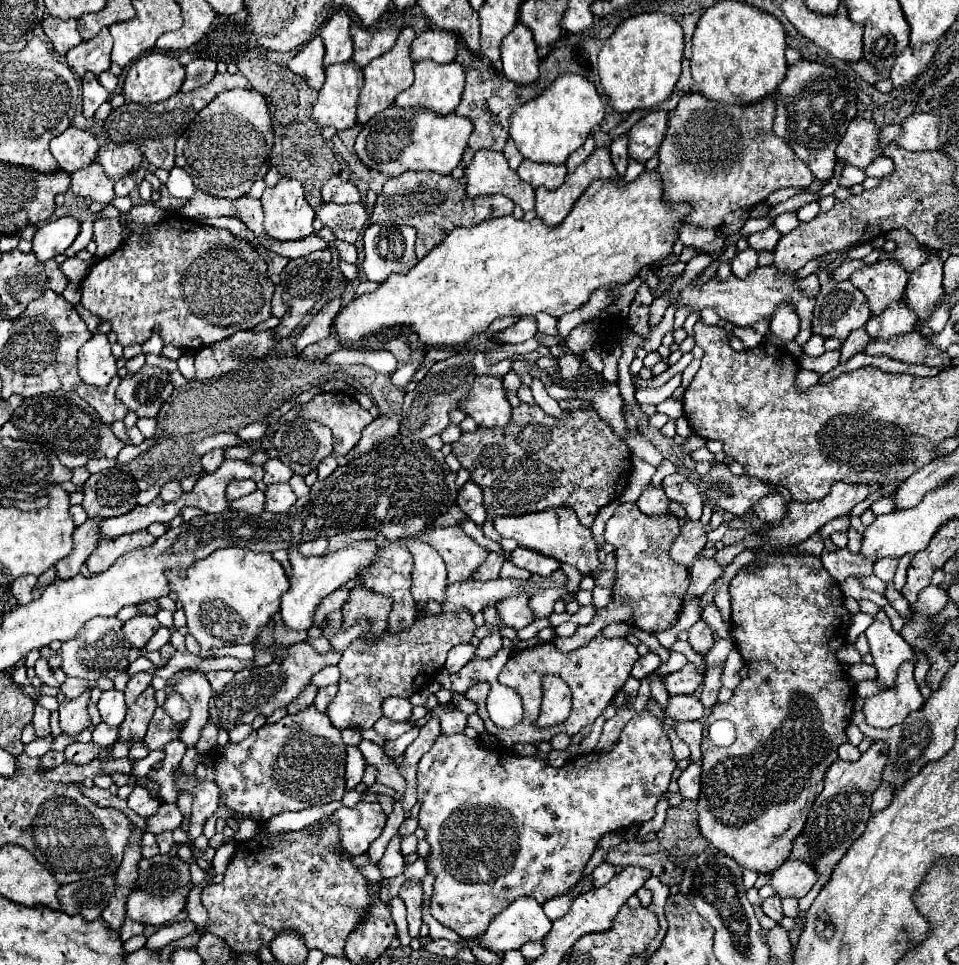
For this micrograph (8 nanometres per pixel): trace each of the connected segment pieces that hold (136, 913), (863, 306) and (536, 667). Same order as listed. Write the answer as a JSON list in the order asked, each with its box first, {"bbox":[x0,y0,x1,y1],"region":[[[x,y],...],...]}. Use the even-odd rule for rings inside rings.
[{"bbox":[127,883,193,925],"region":[[[193,883],[185,885],[185,889],[177,889],[167,897],[151,897],[151,893],[141,893],[141,889],[135,889],[127,899],[127,917],[141,921],[143,925],[173,923],[175,915],[185,909],[191,887]]]},{"bbox":[813,268,871,341],"region":[[[819,268],[814,273],[818,276],[819,281],[821,281],[821,293],[817,297],[815,311],[813,311],[813,315],[815,315],[813,317],[813,333],[845,341],[847,335],[853,329],[865,327],[865,323],[871,319],[871,309],[867,305],[867,297],[857,287],[853,287],[851,281],[835,283],[833,279],[829,279],[827,271]]]},{"bbox":[465,633,639,749],"region":[[[603,633],[595,635],[587,645],[575,649],[575,651],[569,651],[569,653],[559,653],[555,649],[555,645],[551,643],[541,643],[541,645],[535,645],[531,649],[525,649],[513,657],[509,657],[509,661],[505,663],[505,667],[501,669],[497,681],[501,685],[507,685],[511,689],[515,689],[521,699],[523,699],[523,721],[513,727],[513,729],[499,729],[487,715],[487,709],[485,709],[485,699],[489,695],[489,683],[477,683],[475,687],[471,687],[465,697],[469,697],[471,701],[477,703],[479,707],[479,717],[485,721],[485,729],[495,735],[499,739],[499,743],[507,749],[511,749],[513,745],[517,743],[535,743],[535,741],[549,741],[553,735],[557,733],[567,733],[567,735],[575,735],[581,731],[581,727],[585,725],[593,725],[593,721],[611,705],[613,697],[621,691],[621,687],[625,685],[629,673],[631,673],[631,667],[633,663],[639,659],[639,653],[633,645],[627,643],[627,639],[609,639],[605,637]],[[547,673],[553,673],[553,675],[559,675],[573,691],[573,711],[571,715],[559,723],[559,725],[553,725],[553,727],[545,727],[545,729],[539,729],[535,727],[535,721],[539,717],[539,709],[541,709],[541,677],[547,675]]]}]

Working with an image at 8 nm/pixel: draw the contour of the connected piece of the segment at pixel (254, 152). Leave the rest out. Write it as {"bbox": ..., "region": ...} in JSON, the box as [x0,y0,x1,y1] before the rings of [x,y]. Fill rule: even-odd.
{"bbox":[175,91,273,199],"region":[[[223,91],[203,111],[199,111],[195,121],[179,137],[175,165],[195,177],[195,185],[209,195],[239,199],[269,171],[273,137],[269,107],[259,91]]]}

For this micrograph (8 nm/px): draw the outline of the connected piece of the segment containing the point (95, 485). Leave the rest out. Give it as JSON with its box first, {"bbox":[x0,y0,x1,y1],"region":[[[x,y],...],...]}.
{"bbox":[83,469,137,517],"region":[[[105,469],[95,473],[83,485],[85,499],[83,507],[89,517],[119,517],[129,513],[137,501],[137,483],[135,479],[121,469]]]}

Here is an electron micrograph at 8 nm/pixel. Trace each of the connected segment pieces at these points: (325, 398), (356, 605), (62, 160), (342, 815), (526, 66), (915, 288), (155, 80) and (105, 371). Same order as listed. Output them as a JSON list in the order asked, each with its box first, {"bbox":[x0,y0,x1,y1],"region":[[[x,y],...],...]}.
[{"bbox":[299,393,373,455],"region":[[[319,393],[301,407],[299,417],[327,425],[333,431],[333,449],[337,455],[347,455],[361,439],[361,431],[373,421],[369,411],[361,409],[355,399],[343,399],[337,393]]]},{"bbox":[343,585,391,637],"region":[[[355,585],[349,593],[347,605],[343,605],[343,627],[355,625],[357,617],[371,619],[369,637],[379,637],[387,629],[387,615],[391,611],[391,597],[369,593],[363,585]]]},{"bbox":[51,125,99,173],"region":[[[73,125],[51,141],[51,153],[57,159],[59,167],[67,173],[91,165],[97,157],[97,151],[99,145],[95,135]]]},{"bbox":[329,803,387,857],"region":[[[357,803],[355,807],[337,809],[329,821],[339,825],[341,845],[357,857],[367,853],[369,845],[381,835],[387,815],[379,803]]]},{"bbox":[501,23,539,85],"region":[[[517,23],[515,29],[503,39],[501,45],[503,75],[509,81],[527,85],[539,77],[539,55],[533,33]]]},{"bbox":[905,253,943,321],"region":[[[931,253],[927,261],[909,273],[905,299],[917,313],[919,321],[931,317],[943,297],[943,261],[937,253]]]},{"bbox":[123,53,185,103],"region":[[[149,53],[129,67],[123,95],[133,103],[159,103],[175,95],[183,81],[185,67],[173,53]]]},{"bbox":[79,335,117,387],"region":[[[93,335],[79,349],[79,377],[97,387],[105,387],[117,375],[117,359],[111,353],[107,335]]]}]

